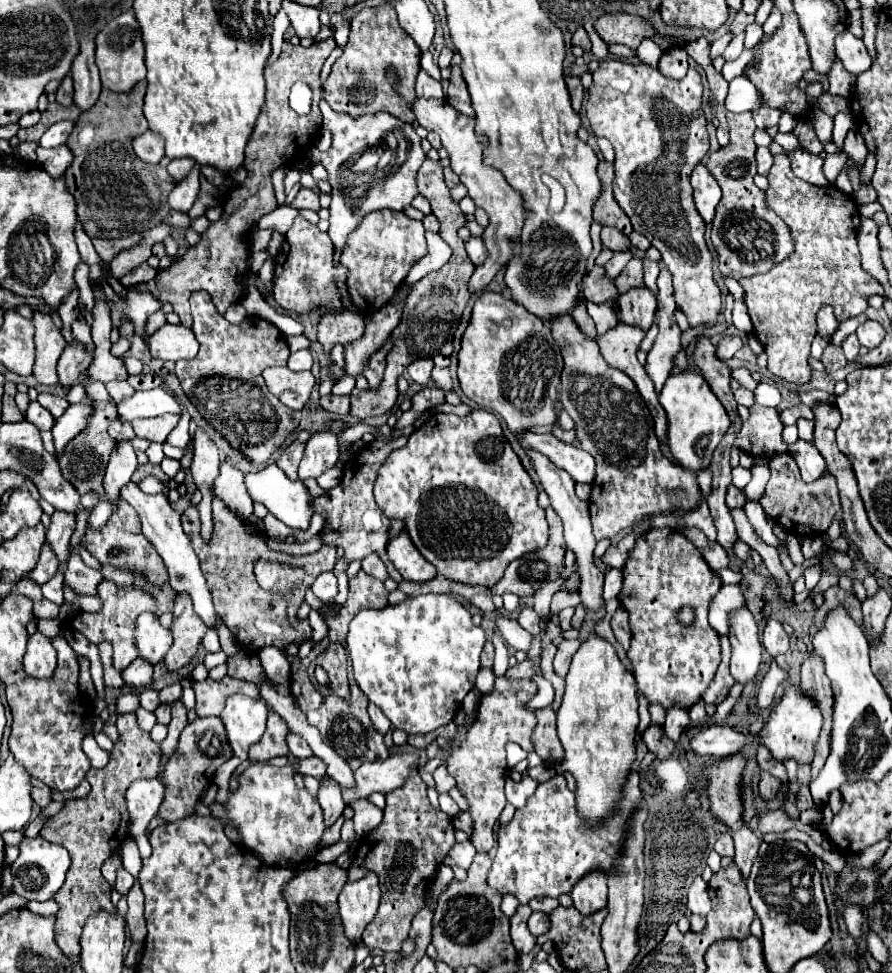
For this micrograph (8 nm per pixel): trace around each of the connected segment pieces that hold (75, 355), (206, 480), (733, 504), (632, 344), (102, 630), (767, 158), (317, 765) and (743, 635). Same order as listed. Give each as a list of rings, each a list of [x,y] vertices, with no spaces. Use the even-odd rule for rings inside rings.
[[[74,338],[74,342],[70,342],[66,346],[66,350],[62,352],[60,360],[58,360],[58,376],[60,376],[60,384],[62,386],[72,386],[80,380],[80,376],[88,370],[88,366],[92,364],[92,352],[88,350],[88,346],[80,340]]]
[[[198,428],[194,434],[194,458],[192,458],[190,472],[192,472],[196,488],[202,492],[202,502],[198,504],[202,522],[212,520],[210,518],[210,512],[212,512],[210,504],[212,504],[214,494],[212,494],[210,486],[212,486],[214,478],[218,476],[218,462],[220,462],[220,458],[218,458],[216,446],[208,438],[208,434]]]
[[[734,484],[728,486],[728,494],[726,494],[726,506],[732,508],[742,508],[744,506],[744,492],[740,488],[736,488]]]
[[[618,324],[616,328],[608,330],[606,334],[596,336],[596,342],[598,342],[598,346],[600,346],[600,350],[602,350],[600,354],[602,354],[602,358],[608,362],[608,366],[614,366],[614,368],[622,370],[624,374],[628,374],[628,376],[634,380],[634,384],[636,384],[640,396],[644,398],[644,402],[646,402],[646,406],[648,406],[648,410],[650,410],[650,414],[652,414],[652,418],[654,418],[654,428],[656,428],[658,440],[660,440],[660,442],[666,442],[666,412],[662,410],[662,406],[660,406],[660,402],[658,402],[658,394],[654,392],[654,384],[650,382],[646,370],[642,368],[642,364],[640,364],[638,358],[636,358],[636,350],[638,350],[642,338],[644,338],[644,330],[638,330],[636,326]]]
[[[102,580],[100,582],[100,600],[102,600],[102,610],[100,612],[94,612],[94,614],[90,614],[90,612],[78,612],[78,614],[74,614],[70,620],[66,620],[64,622],[64,626],[68,628],[68,630],[74,630],[74,632],[80,632],[80,634],[84,634],[92,644],[100,644],[100,642],[110,642],[112,644],[112,648],[114,648],[114,668],[116,670],[124,670],[134,658],[138,658],[138,652],[134,650],[134,622],[136,622],[136,616],[138,614],[142,614],[142,612],[154,612],[156,616],[158,616],[158,612],[156,612],[156,602],[142,590],[142,588],[138,588],[138,586],[134,586],[132,590],[122,590],[122,588],[118,588],[114,582],[108,582],[108,580]]]
[[[758,146],[758,150],[756,150],[756,162],[758,162],[758,174],[768,174],[768,170],[770,170],[770,166],[772,166],[772,154],[770,154],[770,150],[768,148],[764,148],[764,146]]]
[[[310,756],[310,758],[304,758],[304,760],[298,760],[298,772],[300,774],[306,774],[306,776],[314,776],[314,778],[322,778],[326,776],[326,766],[320,758],[316,756]]]
[[[742,608],[732,614],[728,638],[732,644],[730,674],[738,684],[744,686],[754,680],[760,666],[760,654],[762,654],[758,628],[750,610]]]

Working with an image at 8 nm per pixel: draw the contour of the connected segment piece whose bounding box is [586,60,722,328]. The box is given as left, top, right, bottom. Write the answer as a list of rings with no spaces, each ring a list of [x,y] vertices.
[[[602,60],[592,74],[594,84],[588,90],[586,116],[596,138],[606,138],[616,152],[614,198],[632,220],[636,232],[646,236],[660,250],[662,262],[672,274],[676,306],[686,314],[690,328],[712,324],[722,310],[720,288],[712,280],[712,254],[704,242],[704,220],[692,200],[690,174],[708,152],[706,116],[702,112],[702,82],[696,68],[690,68],[682,80],[668,80],[648,64],[630,64],[622,60]]]

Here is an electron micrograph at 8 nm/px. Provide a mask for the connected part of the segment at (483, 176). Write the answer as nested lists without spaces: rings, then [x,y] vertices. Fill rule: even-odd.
[[[416,98],[410,104],[410,108],[416,114],[416,120],[422,128],[432,130],[442,138],[442,146],[448,150],[452,170],[460,176],[460,182],[468,188],[468,196],[474,200],[474,204],[478,208],[486,210],[486,214],[490,218],[490,224],[482,234],[482,238],[490,250],[490,256],[488,256],[486,264],[476,268],[476,272],[472,274],[470,282],[468,282],[468,290],[471,294],[481,292],[502,268],[508,266],[508,262],[514,256],[520,254],[520,234],[522,234],[522,226],[526,220],[526,212],[528,212],[528,210],[524,210],[524,198],[518,190],[514,190],[506,182],[504,174],[498,168],[484,164],[484,148],[486,148],[488,138],[484,134],[476,132],[474,118],[460,114],[444,98]]]

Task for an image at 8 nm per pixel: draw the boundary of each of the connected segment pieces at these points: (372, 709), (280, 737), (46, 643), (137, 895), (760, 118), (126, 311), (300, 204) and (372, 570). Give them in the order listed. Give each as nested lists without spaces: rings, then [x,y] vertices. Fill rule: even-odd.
[[[374,704],[368,706],[368,714],[370,714],[370,720],[372,720],[374,728],[376,728],[382,736],[386,736],[386,732],[390,730],[390,720],[388,720],[388,718],[378,710],[378,706],[374,706]]]
[[[268,712],[266,732],[264,732],[262,740],[256,742],[256,744],[250,748],[250,760],[266,762],[266,760],[276,758],[276,756],[288,756],[286,734],[288,734],[286,722],[284,722],[278,714]]]
[[[40,632],[30,636],[22,664],[28,676],[52,678],[56,670],[56,650],[52,648],[50,638],[46,638]]]
[[[136,882],[130,888],[128,898],[128,914],[126,914],[126,924],[130,930],[130,940],[132,942],[144,942],[146,938],[146,920],[144,920],[144,894],[140,890],[140,884]]]
[[[762,106],[762,108],[754,110],[754,120],[756,120],[756,126],[758,126],[758,128],[778,126],[780,114],[782,114],[782,112],[780,112],[778,108],[768,108],[768,106]]]
[[[128,288],[128,300],[120,300],[118,296],[114,296],[112,322],[114,322],[114,326],[118,326],[122,318],[130,318],[136,334],[142,334],[148,316],[158,312],[160,308],[162,308],[162,304],[152,294],[148,294],[148,292],[140,294],[140,292],[134,292]]]
[[[300,188],[300,192],[296,194],[294,202],[292,202],[292,208],[310,208],[314,212],[320,210],[320,202],[318,202],[318,194],[312,192],[310,188]]]
[[[370,554],[362,560],[362,570],[366,570],[366,574],[378,578],[380,582],[384,582],[388,578],[388,572],[386,572],[386,566],[382,564],[382,560],[376,556],[376,554]]]

